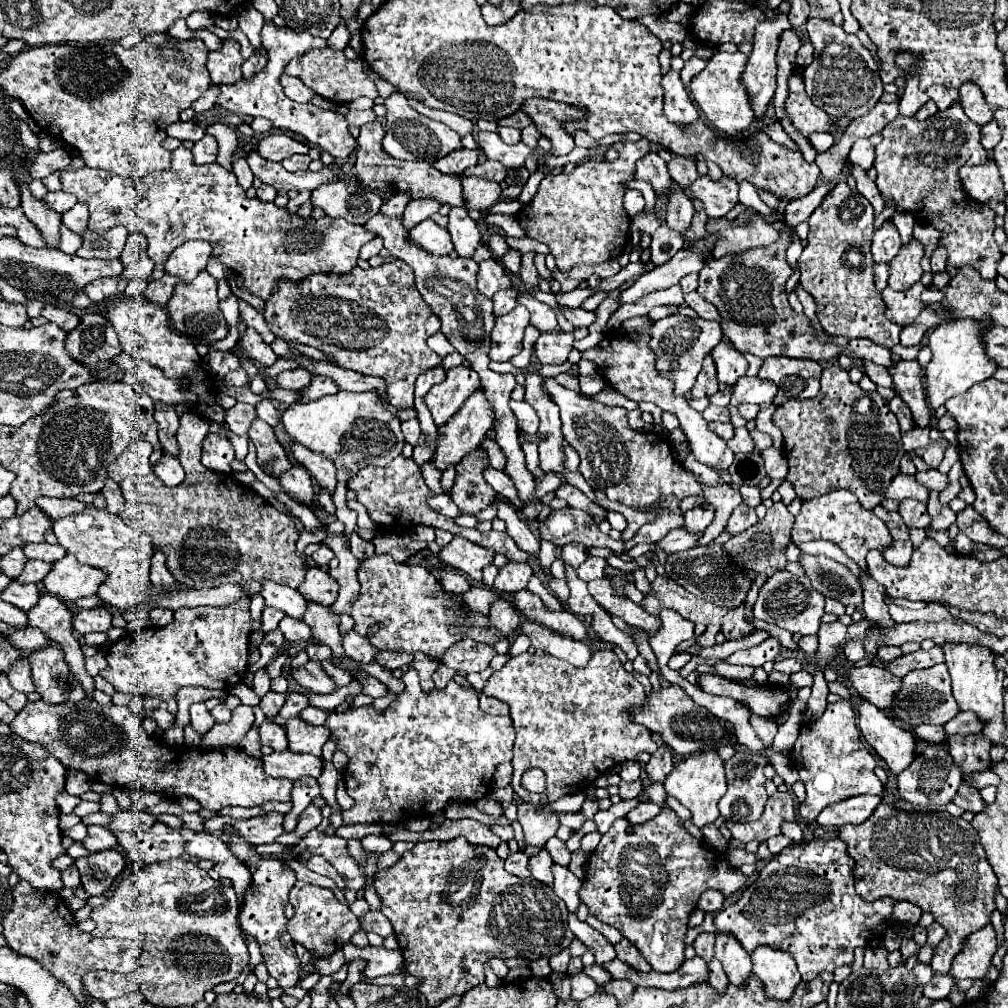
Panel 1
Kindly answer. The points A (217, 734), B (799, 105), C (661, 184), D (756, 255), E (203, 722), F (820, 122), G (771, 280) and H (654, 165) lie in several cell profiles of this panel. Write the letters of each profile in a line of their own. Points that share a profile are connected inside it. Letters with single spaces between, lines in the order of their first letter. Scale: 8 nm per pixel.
A
B F
C H
D G
E

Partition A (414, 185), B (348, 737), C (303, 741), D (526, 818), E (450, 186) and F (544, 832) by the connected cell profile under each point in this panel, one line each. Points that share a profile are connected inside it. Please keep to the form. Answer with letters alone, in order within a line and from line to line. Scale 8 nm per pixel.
A E
B
C
D F

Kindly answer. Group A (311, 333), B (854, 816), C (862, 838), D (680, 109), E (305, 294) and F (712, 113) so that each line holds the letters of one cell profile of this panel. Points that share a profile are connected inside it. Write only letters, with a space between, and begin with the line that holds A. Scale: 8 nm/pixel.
A E
B
C
D
F

